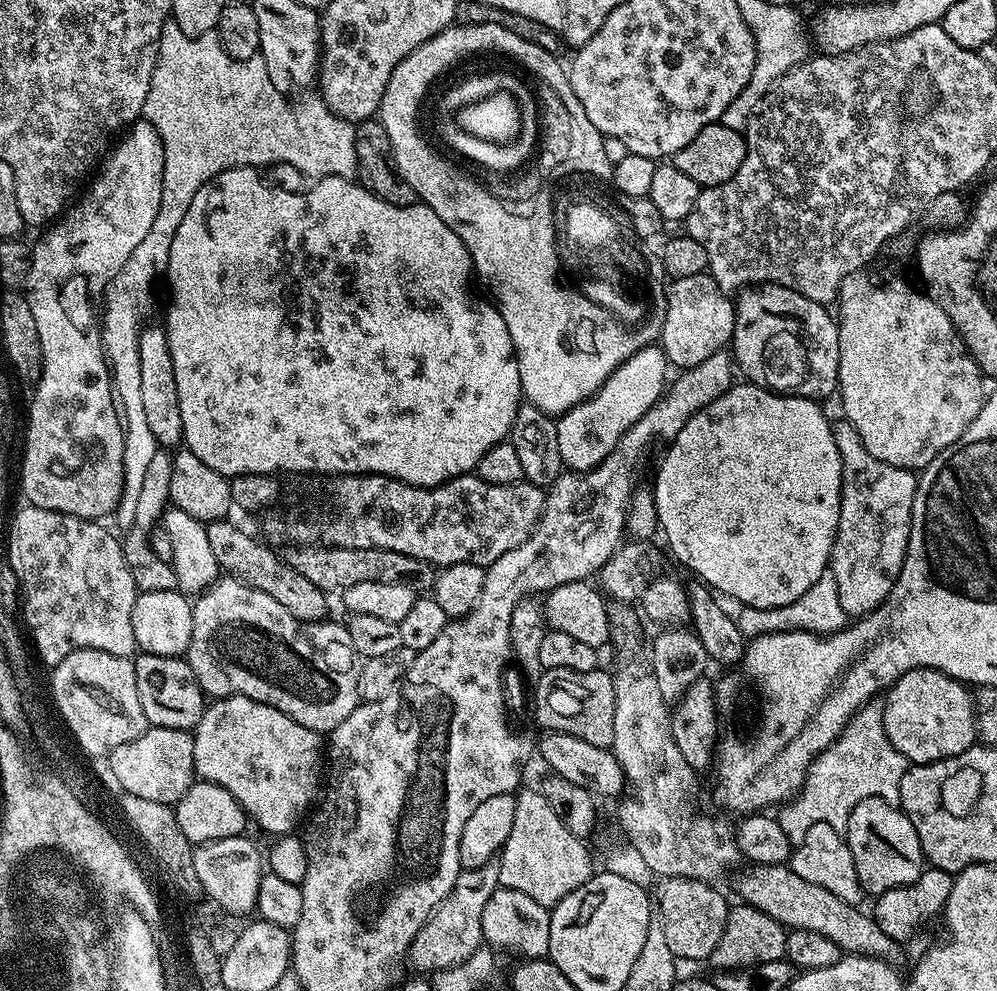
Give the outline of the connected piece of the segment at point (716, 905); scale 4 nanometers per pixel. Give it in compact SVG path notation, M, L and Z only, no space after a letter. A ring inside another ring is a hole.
M669 876L660 888L658 898L658 919L662 930L666 930L666 943L676 955L677 961L704 960L712 955L722 930L726 930L726 918L730 901L719 892L719 887L694 878Z

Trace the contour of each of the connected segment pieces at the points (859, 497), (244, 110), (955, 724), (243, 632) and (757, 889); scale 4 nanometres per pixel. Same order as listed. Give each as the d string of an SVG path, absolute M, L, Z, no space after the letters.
M837 419L832 433L842 458L842 490L830 571L838 582L842 610L849 618L859 618L870 615L888 597L902 570L918 476L913 469L890 466L890 462L874 458L847 420Z
M169 18L162 26L162 34L160 35L160 49L156 55L156 65L154 66L154 74L150 78L150 90L146 93L146 102L142 113L143 119L149 120L154 126L154 130L158 130L158 134L162 138L162 146L164 147L164 169L162 170L162 202L158 202L158 214L154 214L154 223L150 225L150 230L146 233L146 238L142 238L142 242L138 242L134 254L130 254L130 258L126 262L126 266L122 266L122 270L118 270L118 274L114 274L114 278L103 289L104 292L104 312L102 308L102 335L104 338L104 354L110 369L112 377L112 387L119 391L119 395L123 397L123 404L126 409L127 423L124 427L124 492L120 496L120 501L114 513L116 519L115 527L120 530L126 530L134 522L134 510L138 506L138 497L142 491L142 482L145 481L146 469L150 466L154 454L158 450L158 445L154 434L150 430L150 425L146 419L144 404L142 402L142 389L140 381L140 371L138 370L138 338L140 337L140 329L142 321L140 321L139 304L144 304L148 300L148 291L152 288L152 283L156 279L163 277L168 271L168 259L170 258L170 245L174 242L174 233L178 231L178 225L182 223L182 217L186 215L186 210L190 206L190 202L194 198L194 194L198 194L198 190L202 190L202 186L206 186L206 182L210 182L210 178L217 176L219 172L224 172L227 168L253 168L263 169L264 164L289 164L292 168L297 168L300 172L305 172L311 178L319 178L321 176L347 176L349 178L357 175L356 170L356 151L354 150L354 138L356 137L356 124L350 120L344 120L341 116L335 116L323 100L313 99L313 104L304 104L301 108L291 108L287 104L285 93L279 92L270 82L268 71L264 65L264 59L257 54L254 58L246 58L245 60L235 60L226 54L226 50L222 50L220 40L214 34L206 36L187 36L182 34L180 27L176 25L175 20Z
M915 668L902 674L882 700L886 738L912 764L929 764L962 754L977 743L976 705L961 681L933 668Z
M231 578L217 579L216 583L209 586L204 592L199 593L192 605L192 613L194 614L194 634L190 638L186 659L189 666L194 670L200 688L209 697L223 698L225 696L237 695L250 698L254 702L269 704L274 706L274 710L282 710L282 714L294 718L294 722L314 730L317 734L331 733L332 729L338 726L338 722L350 718L350 714L356 709L357 704L361 703L360 664L358 663L354 646L350 642L348 629L343 623L331 624L331 619L325 618L320 621L310 621L303 624L298 618L294 618L293 614L290 614L280 602L270 598L269 594L263 593L262 590L252 589L250 586L244 585L242 581Z
M753 864L745 869L736 880L739 899L752 908L762 910L762 914L770 914L770 918L784 925L785 929L814 930L814 934L826 934L826 938L830 938L830 942L834 942L845 953L895 961L897 941L882 934L878 922L867 911L842 902L842 898L830 894L830 890L822 890L822 886L814 886L814 882L806 882L806 878L798 878L798 874L794 874L788 864Z

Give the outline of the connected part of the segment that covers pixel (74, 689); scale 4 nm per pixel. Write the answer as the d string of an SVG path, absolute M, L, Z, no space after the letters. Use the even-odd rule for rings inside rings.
M74 650L74 654L66 654L62 662L51 669L52 700L60 711L66 727L72 731L76 744L88 756L107 757L122 742L130 742L138 738L150 727L146 714L142 714L142 702L138 699L138 682L136 681L136 665L127 656L106 654L102 650Z

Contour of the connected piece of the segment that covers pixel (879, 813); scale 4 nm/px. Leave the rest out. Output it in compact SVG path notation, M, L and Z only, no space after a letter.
M862 798L858 806L850 814L850 822L846 839L850 846L850 854L854 854L854 870L858 870L858 882L869 897L880 896L886 890L894 890L898 886L906 886L914 882L924 873L926 861L922 842L918 842L918 830L914 830L914 822L906 818L906 814L895 804L882 798Z

